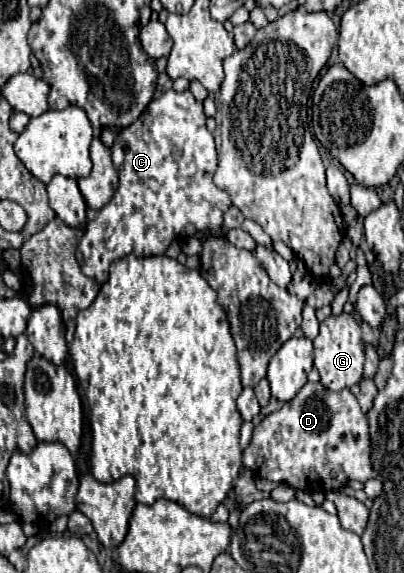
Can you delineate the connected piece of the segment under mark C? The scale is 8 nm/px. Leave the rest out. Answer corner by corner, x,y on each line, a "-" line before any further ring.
169,89
163,95
155,97
141,113
141,117
117,135
111,151
115,169
119,173
119,187
113,199
99,211
99,215
87,223
75,251
81,271
87,277
105,283
105,279
109,277
111,261
119,257
125,257
129,253
135,253
137,257
165,255
167,247
175,239
195,235
197,231
221,229
223,213
231,205
231,199
213,183
213,175
217,171
215,141
205,127
203,103
197,103
191,91
177,93

